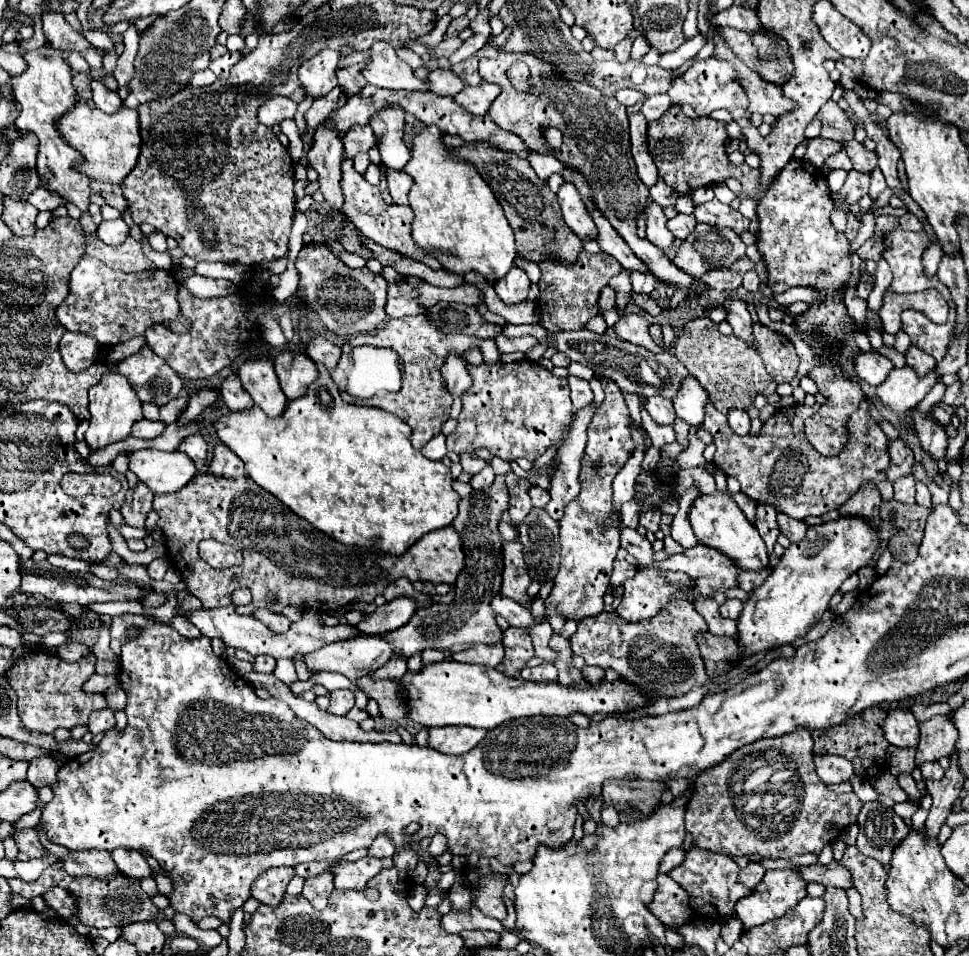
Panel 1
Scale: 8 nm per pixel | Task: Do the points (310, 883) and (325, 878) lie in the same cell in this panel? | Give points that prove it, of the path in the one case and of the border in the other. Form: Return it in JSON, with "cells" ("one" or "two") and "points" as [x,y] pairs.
{"cells":"one","points":[[317,883]]}

